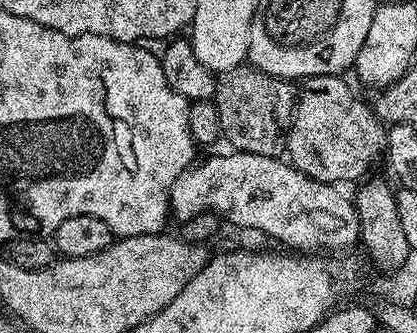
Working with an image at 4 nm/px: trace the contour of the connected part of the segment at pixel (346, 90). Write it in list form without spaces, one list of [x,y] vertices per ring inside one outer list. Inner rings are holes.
[[[343,75],[309,76],[303,81],[296,101],[286,156],[292,167],[315,180],[323,176],[328,182],[359,181],[384,156],[388,137],[385,125],[367,103],[364,105],[356,97],[355,90],[344,79]],[[320,160],[324,160],[324,173],[320,173]]]

